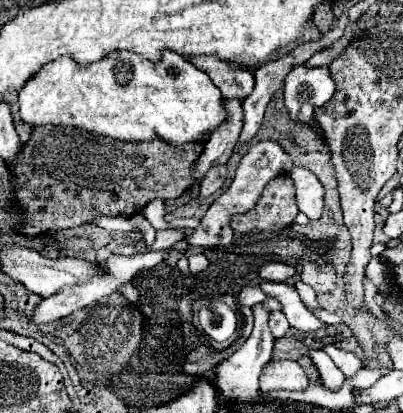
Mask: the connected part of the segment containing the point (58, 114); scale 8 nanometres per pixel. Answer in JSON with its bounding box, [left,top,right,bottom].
[18,52,228,148]

